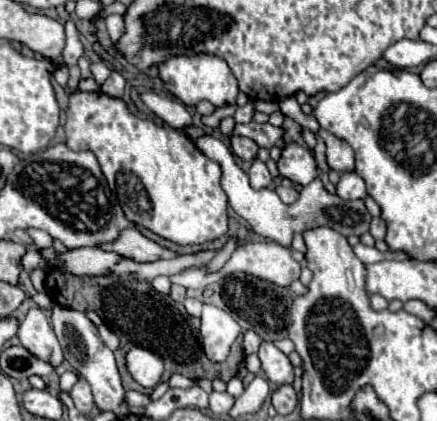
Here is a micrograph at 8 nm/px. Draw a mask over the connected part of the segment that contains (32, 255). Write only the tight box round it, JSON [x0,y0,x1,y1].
[22,244,46,270]

